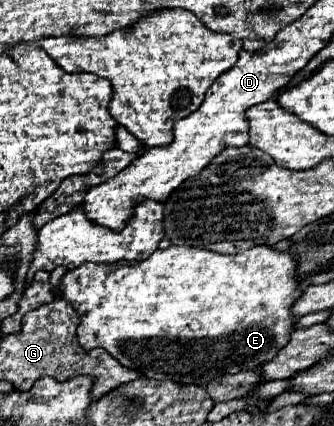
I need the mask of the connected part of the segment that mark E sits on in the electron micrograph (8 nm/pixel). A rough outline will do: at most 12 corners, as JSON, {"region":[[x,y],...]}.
{"region":[[292,254],[86,262],[84,350],[206,386],[288,344]]}

